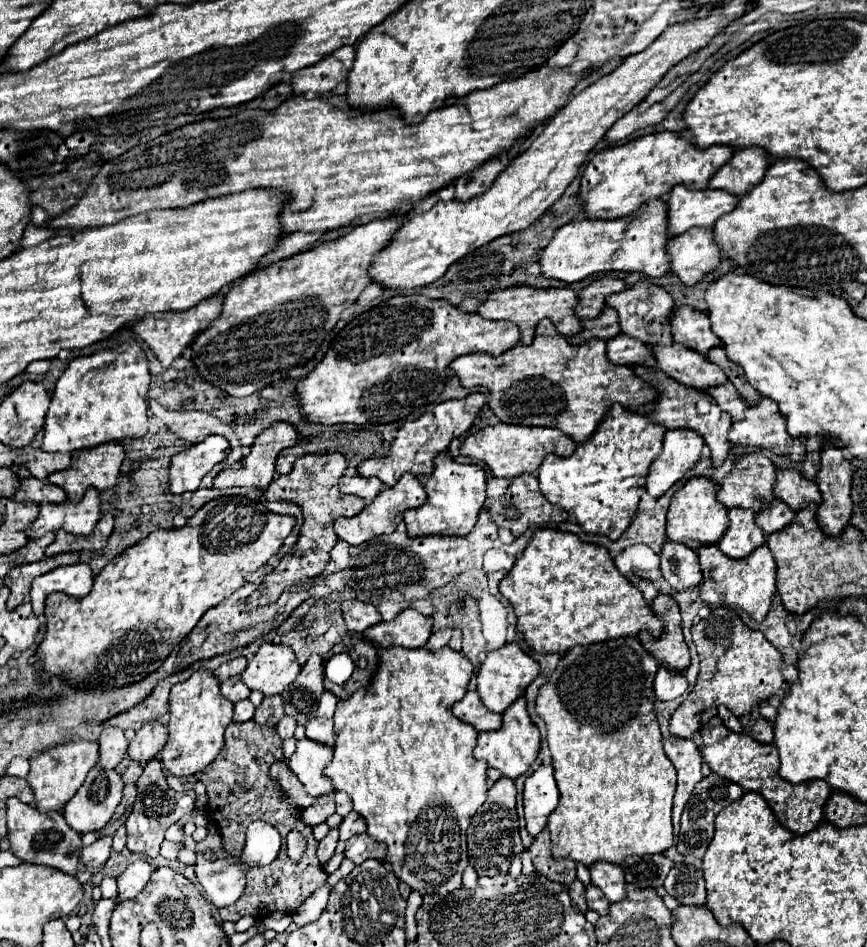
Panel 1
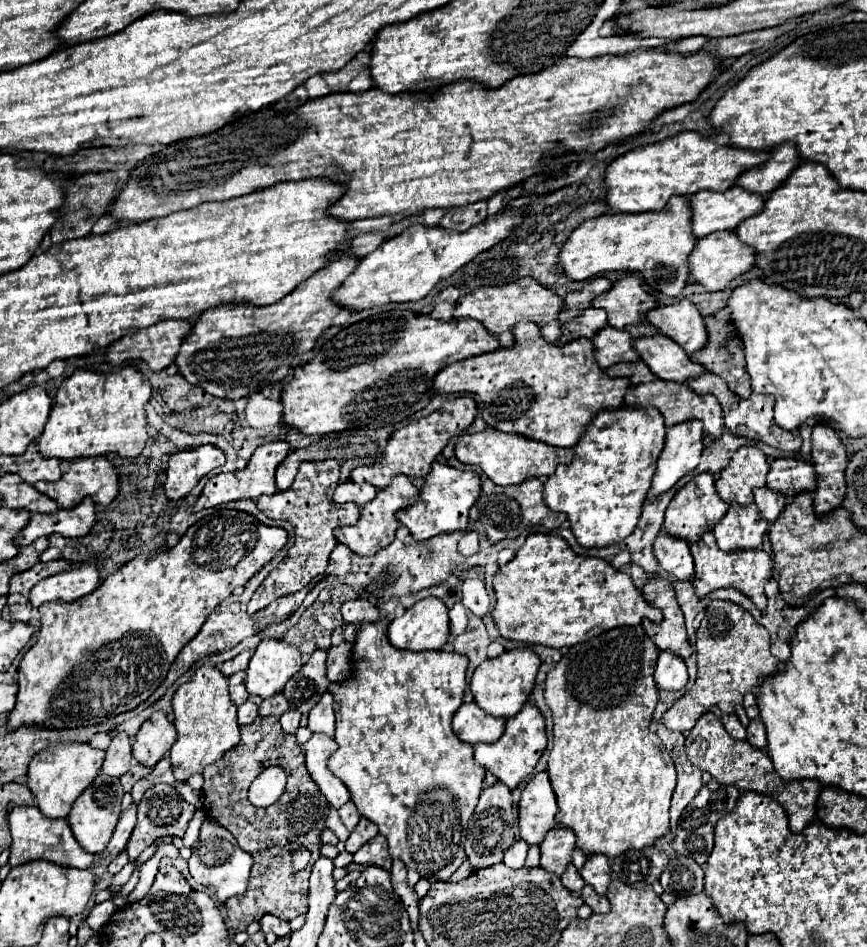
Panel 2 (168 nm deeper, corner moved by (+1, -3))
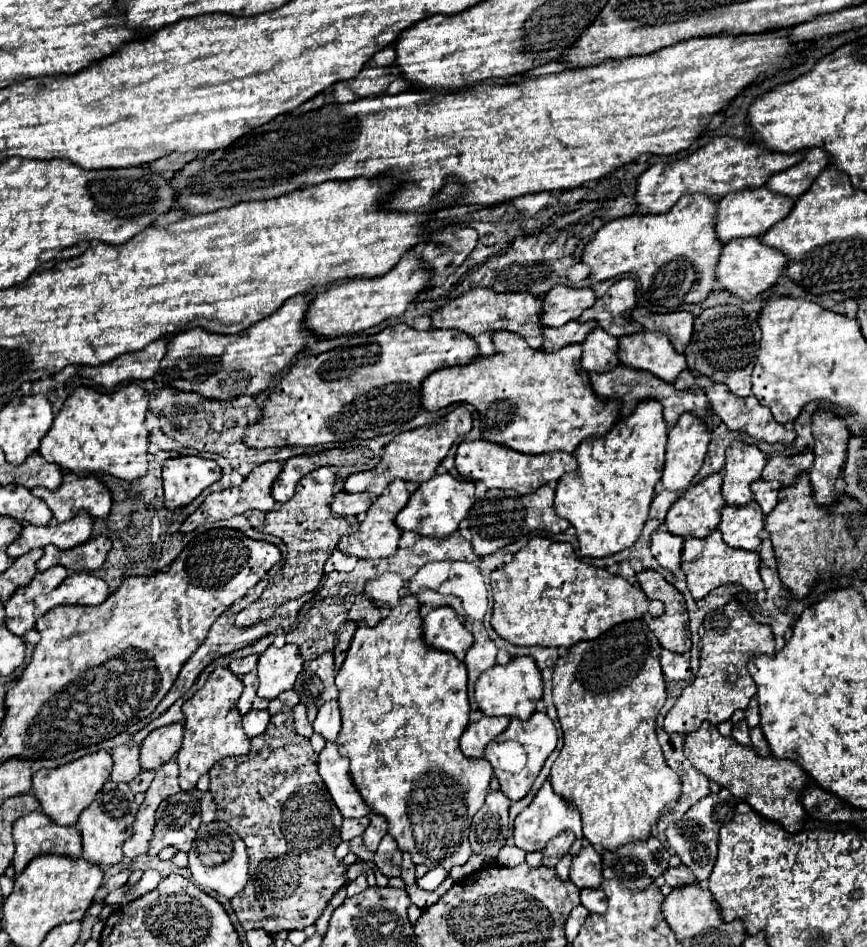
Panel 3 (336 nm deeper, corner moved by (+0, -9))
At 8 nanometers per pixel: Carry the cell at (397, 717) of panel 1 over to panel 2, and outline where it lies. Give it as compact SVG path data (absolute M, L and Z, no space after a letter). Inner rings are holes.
M380 619L378 623L362 623L358 631L358 639L354 641L354 675L346 683L332 683L330 693L334 699L338 699L338 715L336 715L336 743L338 751L330 757L328 767L330 771L348 787L352 801L356 803L358 811L362 817L374 821L380 829L380 833L388 839L388 851L392 859L402 859L408 869L416 867L422 877L428 877L430 881L446 881L466 859L466 853L462 851L462 831L466 829L466 823L478 803L478 795L482 791L482 781L486 775L486 769L478 763L474 763L474 747L468 743L462 743L454 731L452 731L452 717L454 711L462 705L464 699L464 689L466 689L466 667L468 659L458 653L448 653L448 651L406 651L406 649L396 649L388 641L388 625L390 619Z

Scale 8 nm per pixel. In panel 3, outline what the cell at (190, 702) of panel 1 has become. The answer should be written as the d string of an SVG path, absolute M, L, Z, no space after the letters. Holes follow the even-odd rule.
M217 667L205 685L183 703L185 713L185 735L183 745L177 751L177 765L179 765L179 785L183 791L195 787L201 775L207 775L209 769L225 759L225 757L241 757L249 751L249 739L241 727L241 713L237 711L237 701L241 697L243 683L235 677L229 669Z

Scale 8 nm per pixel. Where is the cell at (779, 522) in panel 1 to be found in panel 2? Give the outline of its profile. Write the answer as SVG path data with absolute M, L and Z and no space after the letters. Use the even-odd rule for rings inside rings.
M760 487L760 489L754 489L754 503L758 505L762 517L768 523L774 523L782 513L782 509L786 507L786 497L778 495L776 491L772 493L768 487Z

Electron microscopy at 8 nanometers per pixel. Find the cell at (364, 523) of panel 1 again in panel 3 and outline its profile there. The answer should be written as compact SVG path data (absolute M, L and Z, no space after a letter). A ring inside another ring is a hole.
M395 479L391 485L387 485L387 489L373 501L373 507L365 513L365 519L359 527L357 533L353 535L345 535L339 541L339 551L347 553L347 555L355 555L359 559L385 559L395 555L397 551L397 541L401 537L401 529L395 525L395 515L407 505L409 501L409 491L405 489L405 483L401 479Z

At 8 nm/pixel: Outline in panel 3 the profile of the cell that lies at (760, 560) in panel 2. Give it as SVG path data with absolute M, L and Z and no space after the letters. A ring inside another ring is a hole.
M715 529L705 539L689 537L689 539L685 539L685 545L683 545L683 573L687 575L687 587L695 601L703 599L707 593L711 593L713 589L717 589L721 585L741 585L757 599L763 599L765 585L759 575L759 565L761 565L759 553L733 549L733 547L725 545L719 529Z

